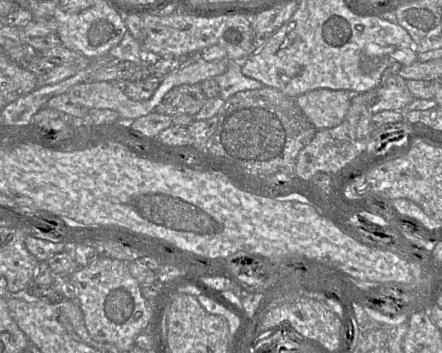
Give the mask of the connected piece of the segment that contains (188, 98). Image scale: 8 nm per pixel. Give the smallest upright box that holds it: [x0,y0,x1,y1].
[154,84,206,116]

